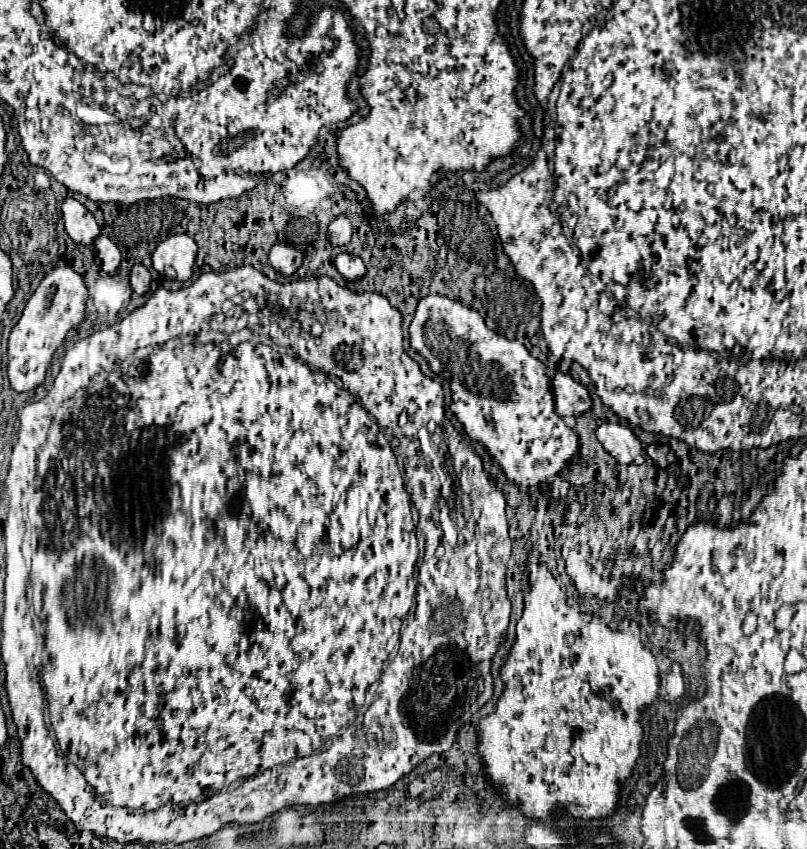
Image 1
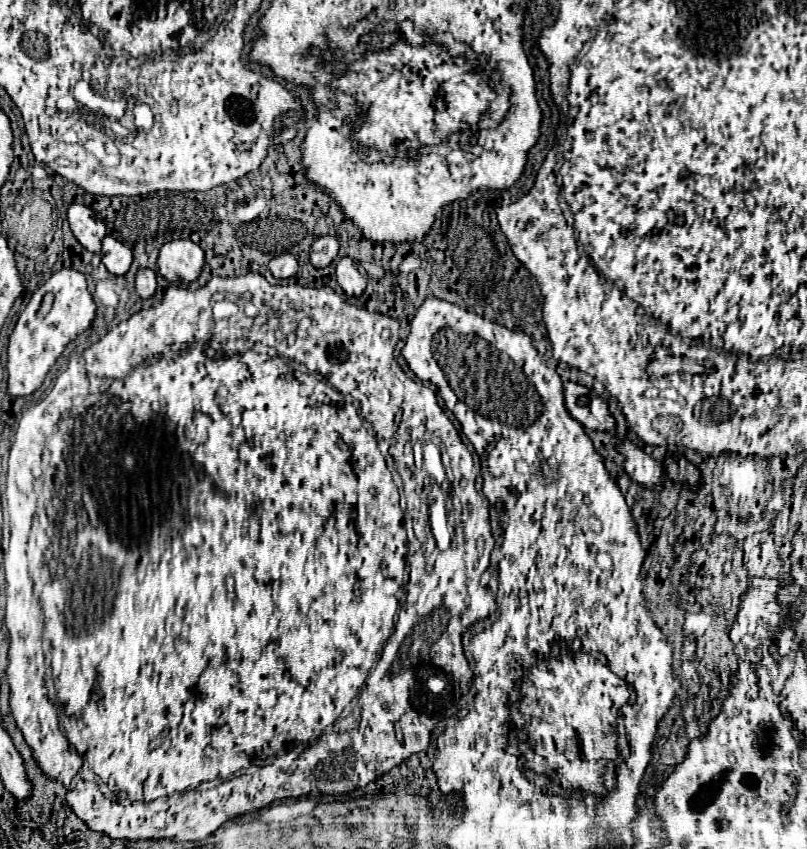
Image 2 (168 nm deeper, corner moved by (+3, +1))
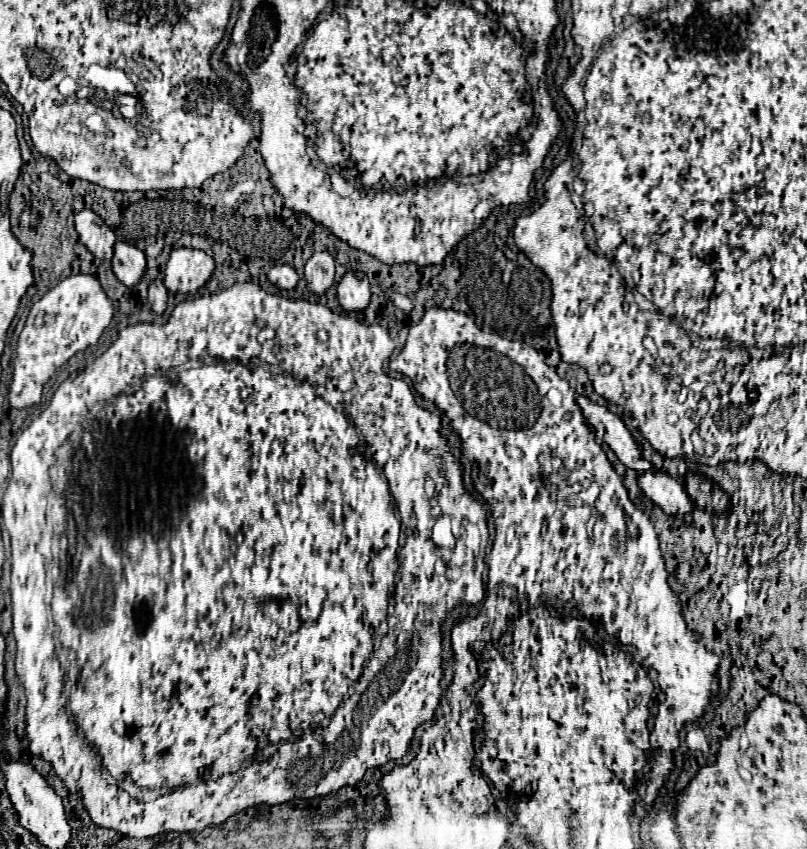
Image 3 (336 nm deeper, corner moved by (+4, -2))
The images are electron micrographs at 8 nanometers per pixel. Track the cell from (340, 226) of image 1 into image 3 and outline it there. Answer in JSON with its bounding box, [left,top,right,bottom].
[305,251,335,295]

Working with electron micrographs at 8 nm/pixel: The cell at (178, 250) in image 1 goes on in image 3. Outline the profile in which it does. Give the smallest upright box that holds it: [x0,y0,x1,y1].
[165,249,213,293]

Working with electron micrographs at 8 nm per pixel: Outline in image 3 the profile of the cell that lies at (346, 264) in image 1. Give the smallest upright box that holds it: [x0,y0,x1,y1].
[337,271,369,311]

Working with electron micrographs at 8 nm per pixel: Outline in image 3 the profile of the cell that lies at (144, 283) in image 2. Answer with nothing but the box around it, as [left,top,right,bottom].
[147,279,167,313]

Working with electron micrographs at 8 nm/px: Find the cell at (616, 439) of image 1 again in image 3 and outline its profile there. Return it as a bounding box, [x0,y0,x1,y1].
[637,469,691,521]

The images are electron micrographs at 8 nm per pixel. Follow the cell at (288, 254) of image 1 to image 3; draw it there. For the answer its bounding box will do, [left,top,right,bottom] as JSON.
[267,265,299,289]

